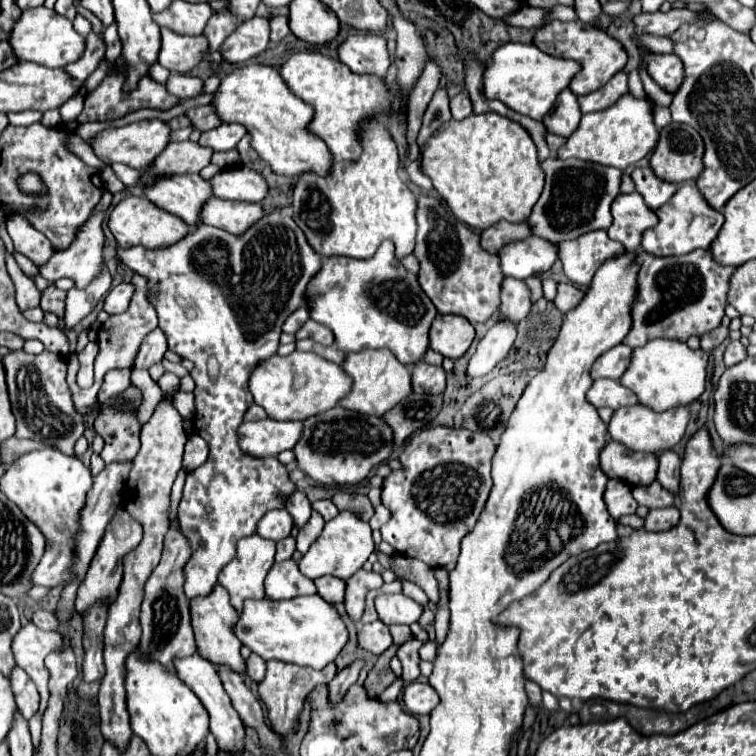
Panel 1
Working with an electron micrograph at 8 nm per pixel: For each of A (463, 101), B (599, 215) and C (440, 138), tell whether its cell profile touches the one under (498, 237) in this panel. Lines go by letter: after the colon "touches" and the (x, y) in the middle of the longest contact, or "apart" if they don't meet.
A: apart
B: touches (528, 227)
C: touches (499, 221)

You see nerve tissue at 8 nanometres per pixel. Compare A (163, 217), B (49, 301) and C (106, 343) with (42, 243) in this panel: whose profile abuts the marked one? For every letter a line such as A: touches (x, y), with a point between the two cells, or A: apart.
A: apart
B: apart
C: apart

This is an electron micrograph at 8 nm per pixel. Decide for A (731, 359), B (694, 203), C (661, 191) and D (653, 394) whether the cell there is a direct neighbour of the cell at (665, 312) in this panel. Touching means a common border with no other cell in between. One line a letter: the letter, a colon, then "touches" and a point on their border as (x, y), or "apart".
A: apart
B: touches (673, 255)
C: apart
D: touches (660, 337)

